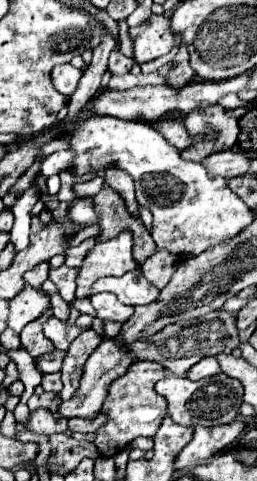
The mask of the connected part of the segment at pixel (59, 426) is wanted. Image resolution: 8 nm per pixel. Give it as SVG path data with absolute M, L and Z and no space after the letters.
M47 409L33 411L29 417L29 427L37 433L53 435L53 433L63 433L67 431L67 421L59 413L51 413Z

